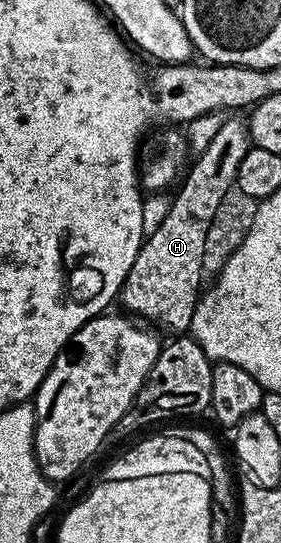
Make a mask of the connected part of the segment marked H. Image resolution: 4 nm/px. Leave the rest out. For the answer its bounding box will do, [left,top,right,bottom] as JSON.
[122,117,253,336]

